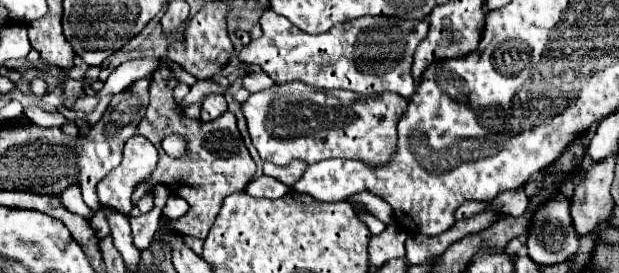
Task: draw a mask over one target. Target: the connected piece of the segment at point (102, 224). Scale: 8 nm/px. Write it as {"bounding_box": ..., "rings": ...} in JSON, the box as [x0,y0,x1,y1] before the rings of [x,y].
{"bounding_box":[90,209,116,239],"rings":[[[102,209],[100,213],[96,213],[94,215],[94,219],[90,221],[90,225],[92,225],[92,229],[94,229],[94,233],[96,233],[96,237],[98,239],[102,239],[102,237],[106,237],[106,235],[110,235],[110,229],[108,229],[108,213],[114,213],[116,209]]]}

